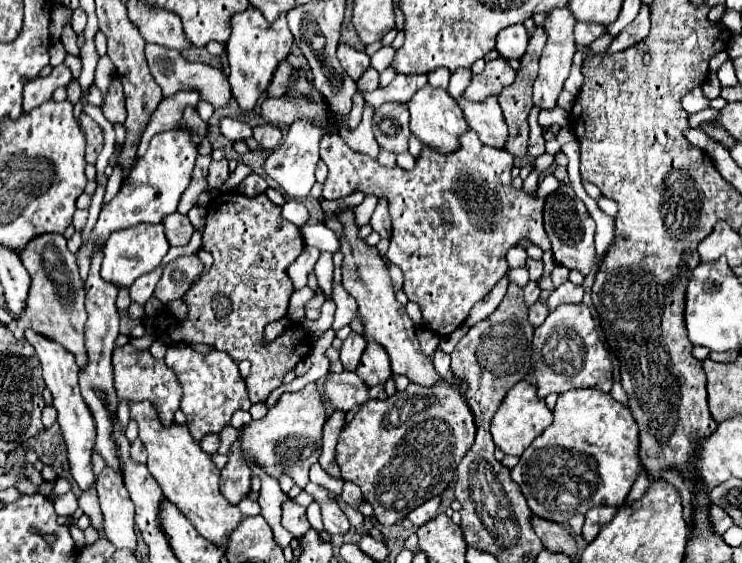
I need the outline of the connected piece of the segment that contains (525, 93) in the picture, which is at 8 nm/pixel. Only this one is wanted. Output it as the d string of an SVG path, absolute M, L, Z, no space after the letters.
M537 27L535 35L531 37L529 45L527 45L527 51L525 55L521 57L521 71L517 73L517 79L511 87L505 87L503 93L499 95L499 105L503 109L503 117L505 117L505 123L509 127L509 139L505 143L505 151L509 151L513 157L525 157L527 155L527 137L529 137L529 125L527 125L527 115L533 107L533 101L531 101L531 87L533 87L533 81L537 77L537 69L539 69L539 57L541 57L541 49L545 47L545 41L547 41L547 35L543 31L543 27Z

